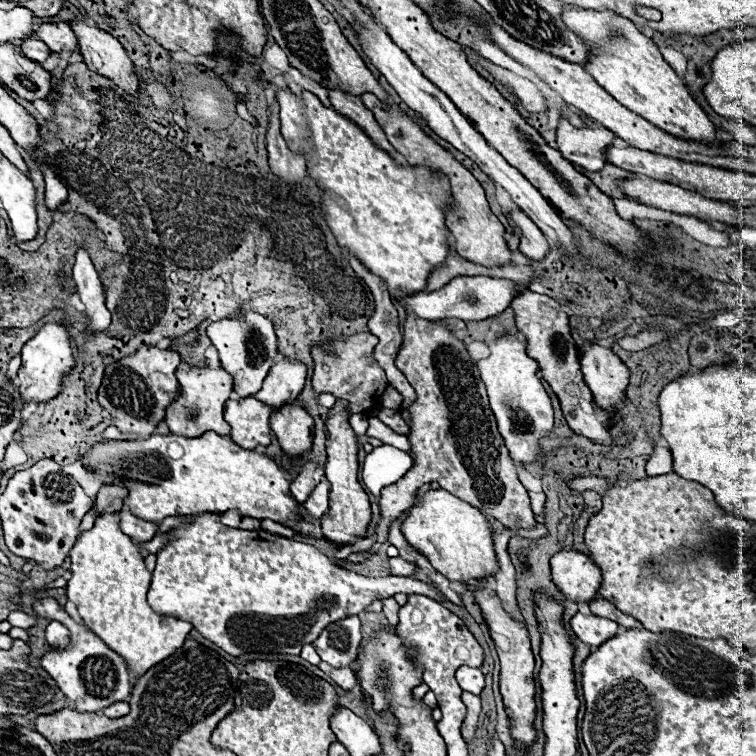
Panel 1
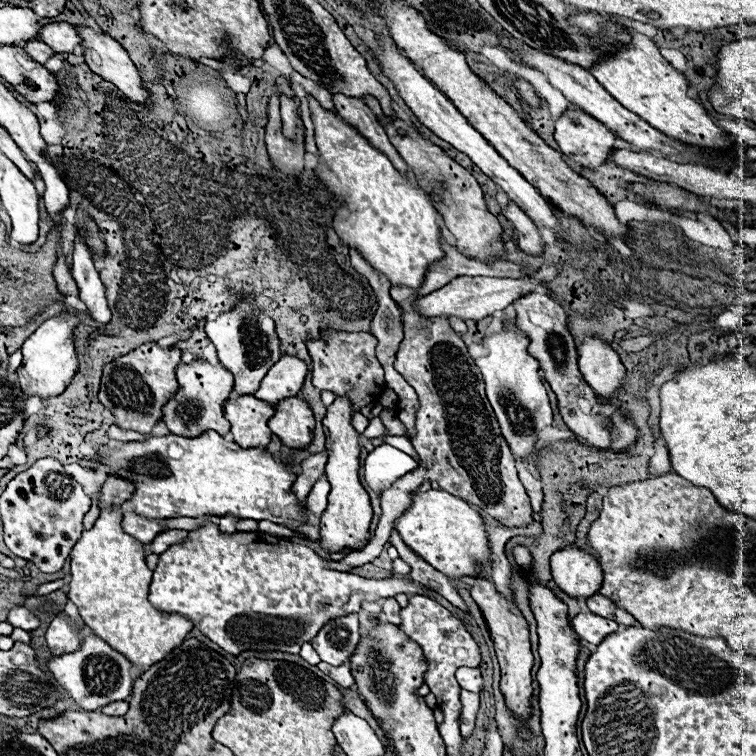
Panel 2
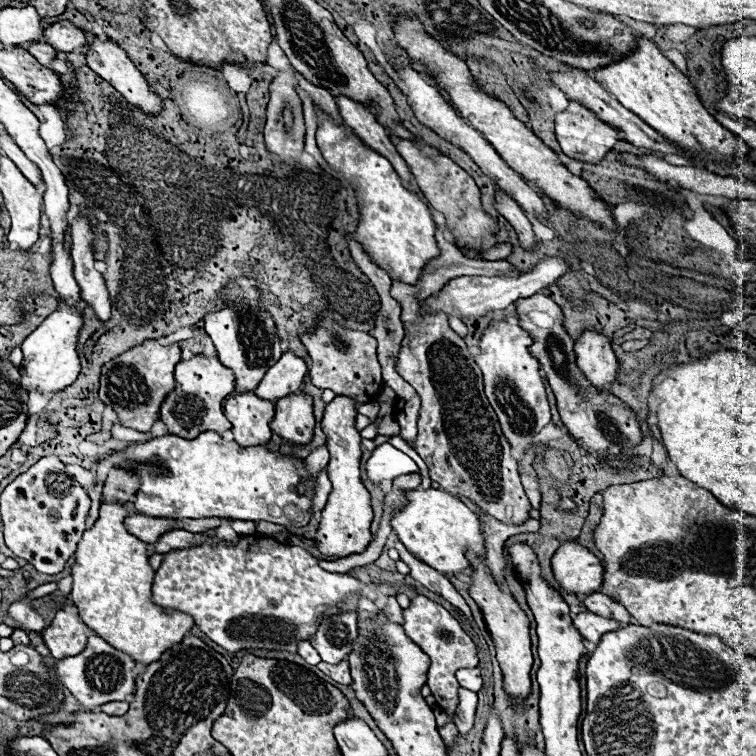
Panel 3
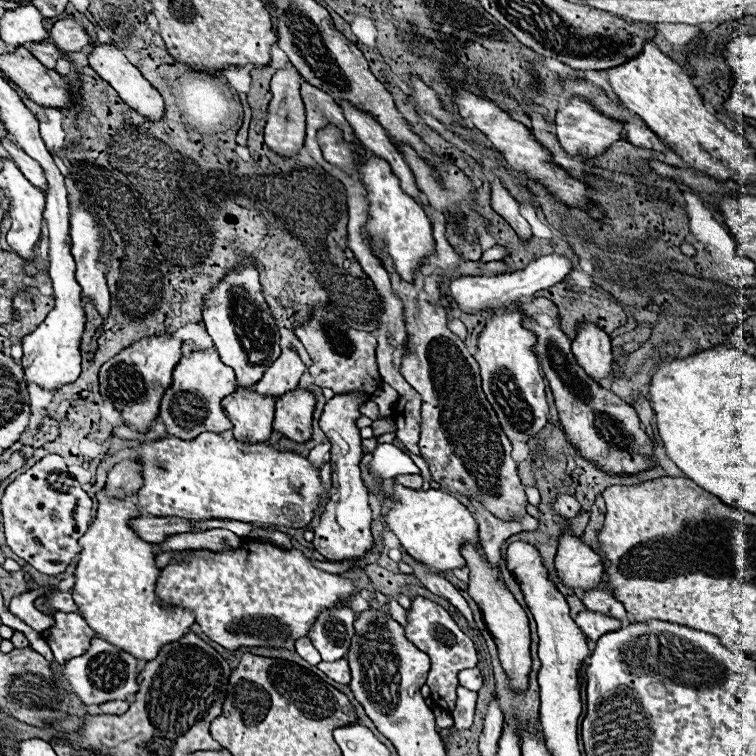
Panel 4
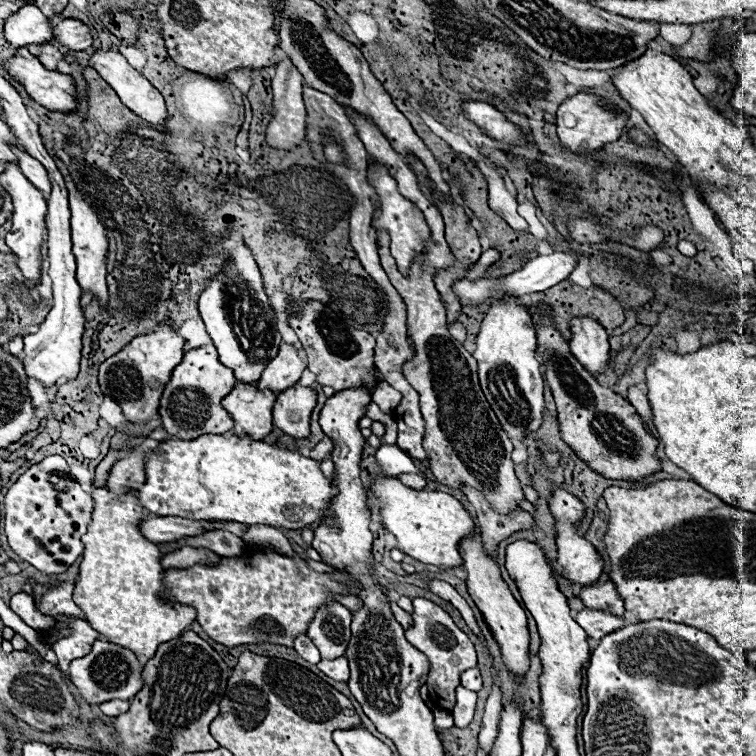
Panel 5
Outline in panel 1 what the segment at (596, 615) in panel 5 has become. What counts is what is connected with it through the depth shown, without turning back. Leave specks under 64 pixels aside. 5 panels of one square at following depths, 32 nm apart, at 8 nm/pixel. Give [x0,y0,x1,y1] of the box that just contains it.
[570,612,618,646]

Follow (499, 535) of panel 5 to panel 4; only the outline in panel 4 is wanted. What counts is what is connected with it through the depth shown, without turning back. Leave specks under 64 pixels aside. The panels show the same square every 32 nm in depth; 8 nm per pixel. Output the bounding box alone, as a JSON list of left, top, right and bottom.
[472,498,538,572]

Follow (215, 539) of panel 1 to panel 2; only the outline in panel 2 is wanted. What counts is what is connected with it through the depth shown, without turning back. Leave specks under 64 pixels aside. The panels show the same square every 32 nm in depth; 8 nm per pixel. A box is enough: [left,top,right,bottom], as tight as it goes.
[150,520,432,656]

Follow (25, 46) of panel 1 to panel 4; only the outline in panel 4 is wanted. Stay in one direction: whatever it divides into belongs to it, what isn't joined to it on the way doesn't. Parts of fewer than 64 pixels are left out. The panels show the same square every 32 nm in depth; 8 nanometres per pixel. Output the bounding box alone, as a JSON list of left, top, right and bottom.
[30,42,60,68]

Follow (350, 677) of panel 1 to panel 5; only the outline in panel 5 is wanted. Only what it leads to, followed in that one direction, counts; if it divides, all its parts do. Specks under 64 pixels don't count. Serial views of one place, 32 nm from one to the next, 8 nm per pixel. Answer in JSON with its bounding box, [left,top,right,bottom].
[318,656,350,682]

